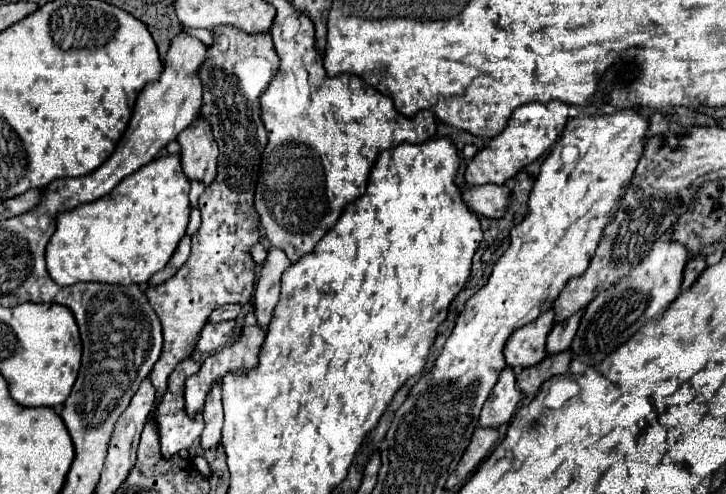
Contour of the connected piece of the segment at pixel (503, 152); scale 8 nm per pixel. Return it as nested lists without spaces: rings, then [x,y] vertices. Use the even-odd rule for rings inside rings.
[[[548,101],[548,103],[526,103],[518,107],[506,129],[494,137],[482,151],[476,153],[476,157],[468,163],[466,167],[466,183],[468,185],[484,185],[484,183],[494,183],[494,185],[504,185],[506,179],[514,177],[520,169],[536,161],[546,149],[550,149],[556,139],[562,135],[564,125],[568,121],[568,105],[560,101]]]

